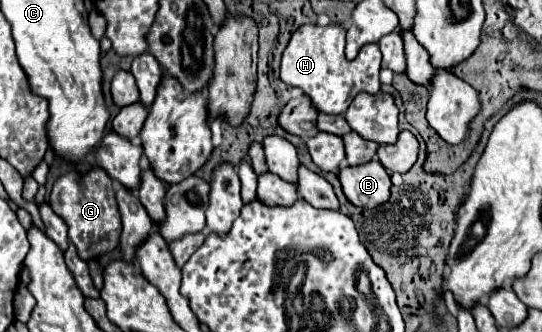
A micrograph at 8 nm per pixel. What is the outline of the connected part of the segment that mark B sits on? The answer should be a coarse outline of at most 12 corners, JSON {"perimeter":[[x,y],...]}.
{"perimeter":[[377,161],[341,169],[355,207],[389,201],[391,179]]}

